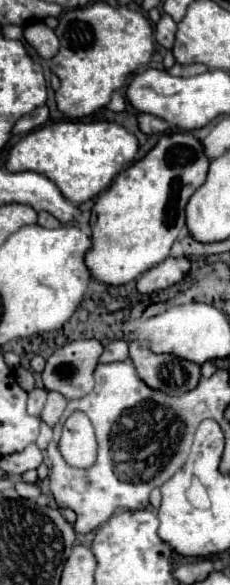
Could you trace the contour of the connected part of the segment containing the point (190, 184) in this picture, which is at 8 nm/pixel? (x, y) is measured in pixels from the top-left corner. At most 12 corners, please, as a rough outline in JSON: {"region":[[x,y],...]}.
{"region":[[163,135],[91,209],[91,277],[167,259],[209,157]]}

